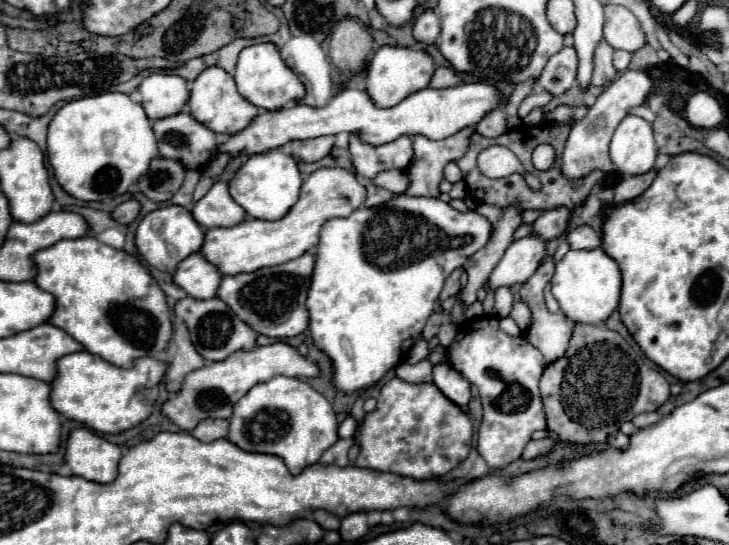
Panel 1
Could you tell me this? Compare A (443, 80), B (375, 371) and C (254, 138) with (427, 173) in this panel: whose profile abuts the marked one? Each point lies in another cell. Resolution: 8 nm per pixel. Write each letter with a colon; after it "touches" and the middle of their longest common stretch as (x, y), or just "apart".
A: apart
B: touches (421, 195)
C: touches (445, 137)

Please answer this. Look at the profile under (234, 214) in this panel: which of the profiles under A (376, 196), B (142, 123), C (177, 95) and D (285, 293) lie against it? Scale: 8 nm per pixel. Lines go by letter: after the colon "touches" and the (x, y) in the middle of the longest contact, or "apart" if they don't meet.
A: apart
B: apart
C: apart
D: apart

